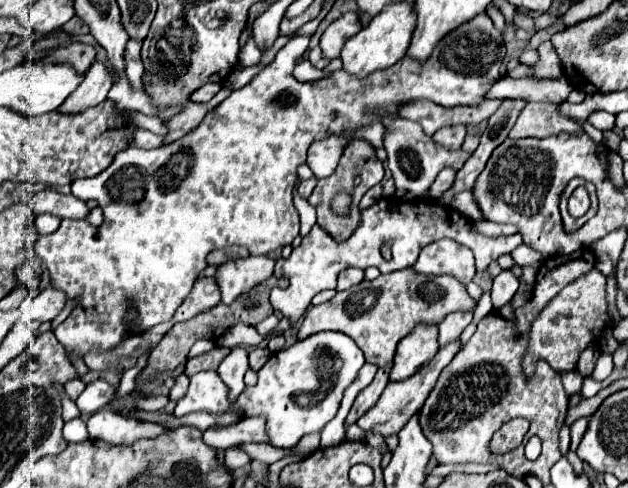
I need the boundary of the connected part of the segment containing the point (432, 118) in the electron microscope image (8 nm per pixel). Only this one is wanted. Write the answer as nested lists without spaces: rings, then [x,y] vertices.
[[[416,99],[416,101],[408,101],[398,109],[398,115],[410,121],[416,121],[422,125],[426,135],[434,135],[440,127],[446,125],[478,125],[484,119],[488,119],[500,105],[502,101],[484,101],[482,105],[472,105],[472,107],[440,107],[440,105],[432,105],[432,101],[424,101],[424,99]]]

